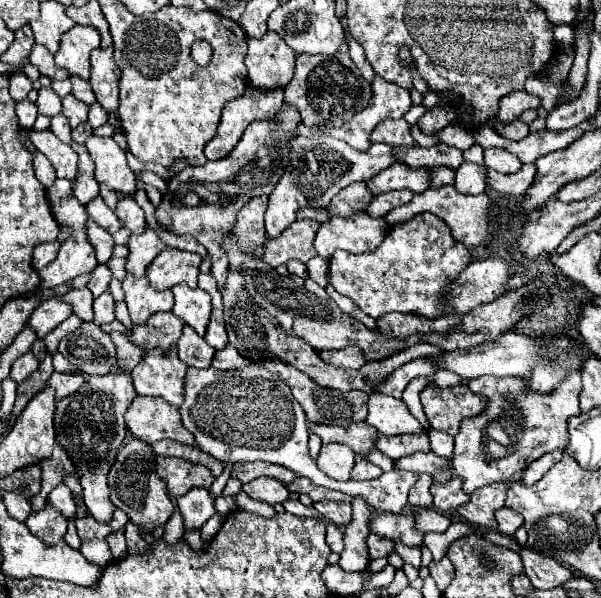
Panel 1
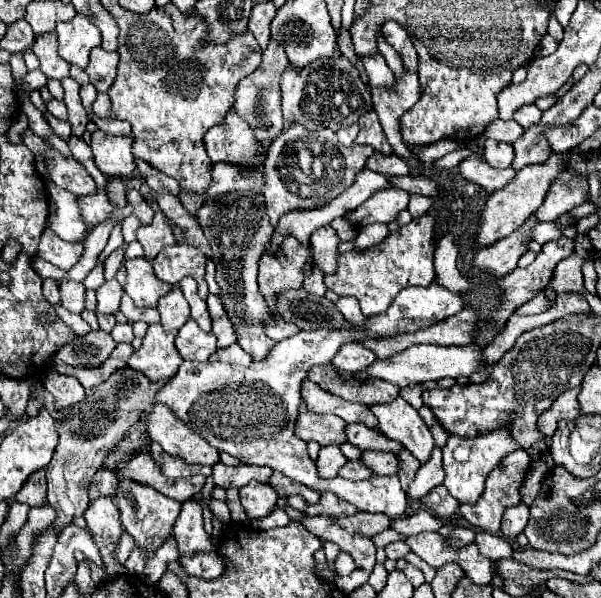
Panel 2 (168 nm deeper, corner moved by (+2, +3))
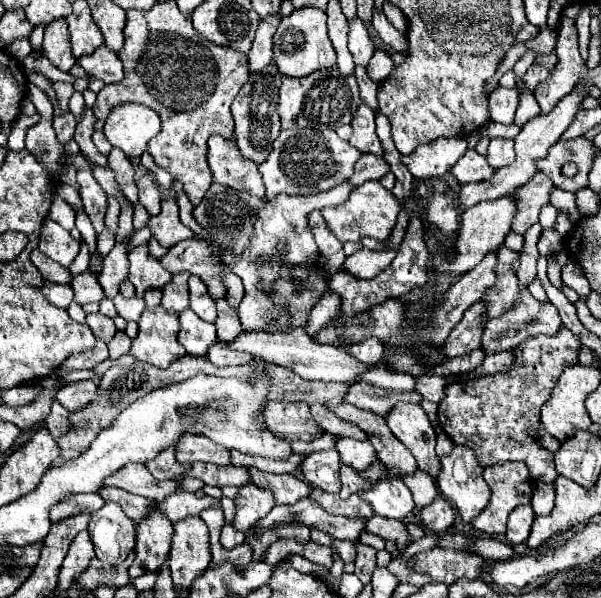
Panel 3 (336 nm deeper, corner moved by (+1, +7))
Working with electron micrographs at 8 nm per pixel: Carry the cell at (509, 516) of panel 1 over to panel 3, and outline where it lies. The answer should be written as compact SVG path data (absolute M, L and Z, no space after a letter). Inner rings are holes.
M519 505L519 509L515 509L511 515L509 515L509 523L507 523L507 541L511 545L517 545L517 543L525 543L529 533L531 533L531 523L533 523L535 515L533 515L533 509L531 505Z

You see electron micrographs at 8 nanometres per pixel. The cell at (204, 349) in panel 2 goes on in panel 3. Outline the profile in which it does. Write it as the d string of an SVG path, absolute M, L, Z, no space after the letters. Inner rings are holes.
M191 309L179 313L179 325L179 343L187 349L187 353L205 357L209 345L217 341L215 325L199 319Z

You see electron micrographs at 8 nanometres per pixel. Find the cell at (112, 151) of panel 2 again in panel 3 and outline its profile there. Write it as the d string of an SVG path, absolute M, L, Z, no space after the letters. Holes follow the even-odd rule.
M121 103L111 109L105 121L105 137L129 159L141 157L147 151L147 143L161 131L161 119L137 103Z

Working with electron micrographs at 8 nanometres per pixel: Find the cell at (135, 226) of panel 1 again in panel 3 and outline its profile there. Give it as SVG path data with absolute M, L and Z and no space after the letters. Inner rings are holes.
M143 175L137 179L137 187L139 187L139 203L151 215L157 215L161 209L161 189L155 183L155 179L151 175Z

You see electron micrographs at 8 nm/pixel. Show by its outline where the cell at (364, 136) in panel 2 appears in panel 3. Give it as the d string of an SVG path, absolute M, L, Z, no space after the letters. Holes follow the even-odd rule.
M361 105L353 113L353 135L349 137L349 143L359 149L361 153L373 153L377 157L383 157L383 147L381 141L375 133L375 113L367 105Z

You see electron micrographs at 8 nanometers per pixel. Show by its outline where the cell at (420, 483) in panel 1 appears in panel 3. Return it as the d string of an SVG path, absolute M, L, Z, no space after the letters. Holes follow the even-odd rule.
M335 405L329 407L339 419L345 419L353 425L359 425L367 435L371 445L375 447L377 459L383 461L393 475L397 477L405 477L417 471L417 463L411 457L411 451L397 441L397 437L391 433L391 429L387 427L387 421L371 411L363 411L355 405Z

